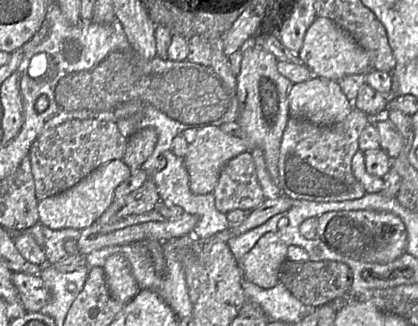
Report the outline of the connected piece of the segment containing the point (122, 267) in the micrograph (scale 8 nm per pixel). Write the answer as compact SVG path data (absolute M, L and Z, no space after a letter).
M120 254L110 256L102 267L110 296L121 303L127 303L139 292L129 261Z

